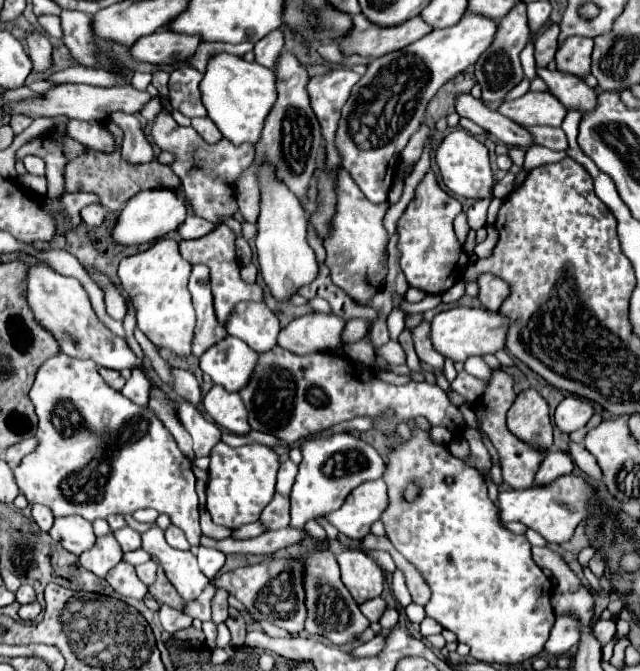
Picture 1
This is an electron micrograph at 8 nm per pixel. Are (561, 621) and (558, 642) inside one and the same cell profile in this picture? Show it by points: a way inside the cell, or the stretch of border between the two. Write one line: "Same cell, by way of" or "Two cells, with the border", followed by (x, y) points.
Same cell, by way of (559, 632)

